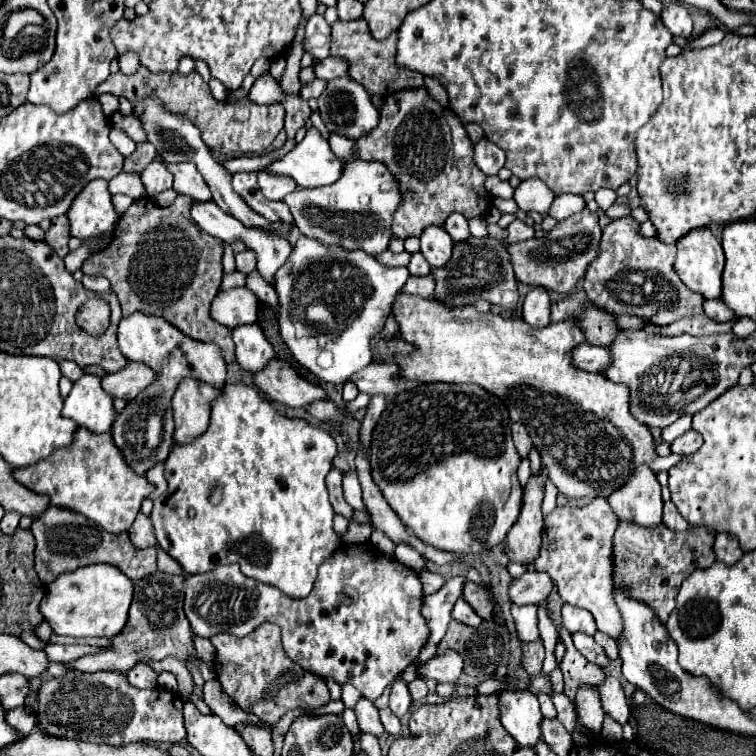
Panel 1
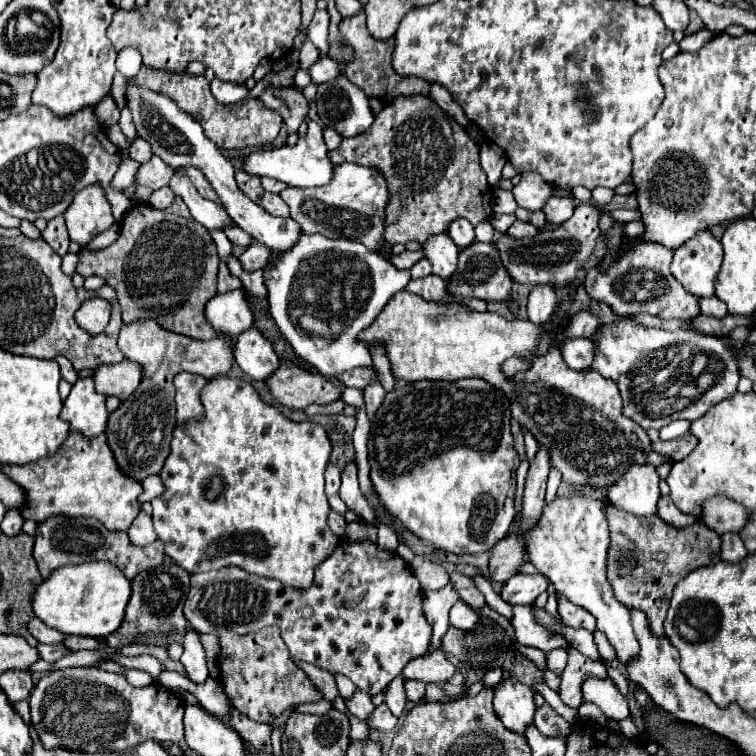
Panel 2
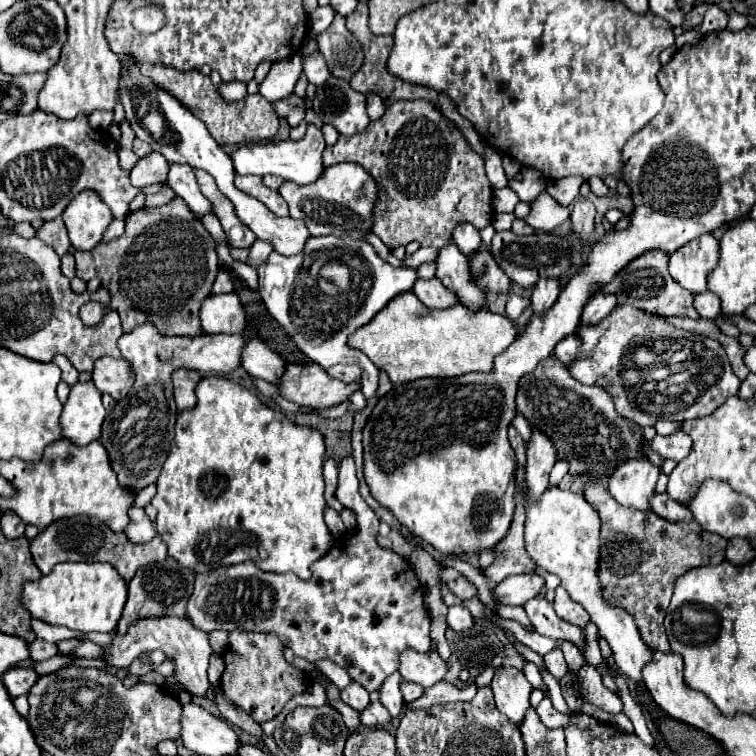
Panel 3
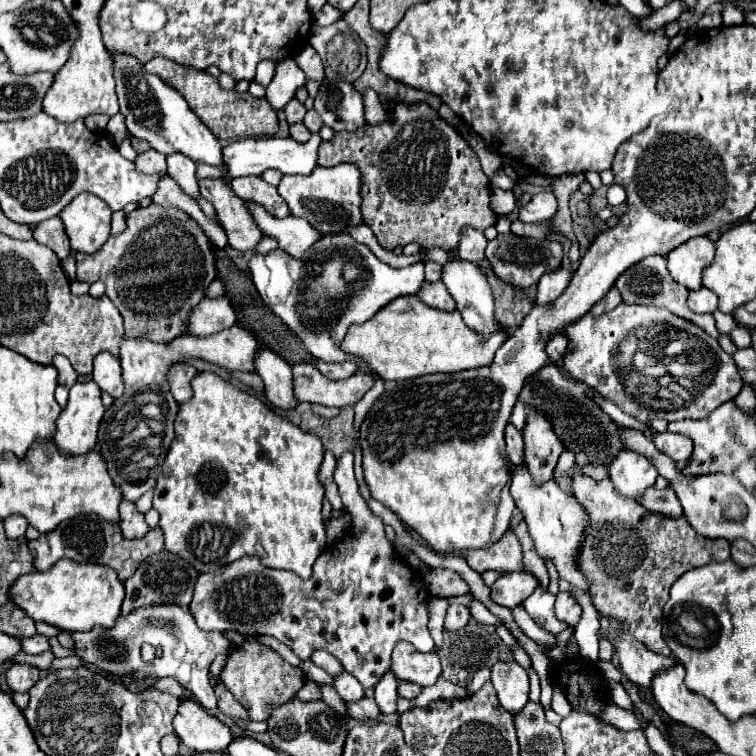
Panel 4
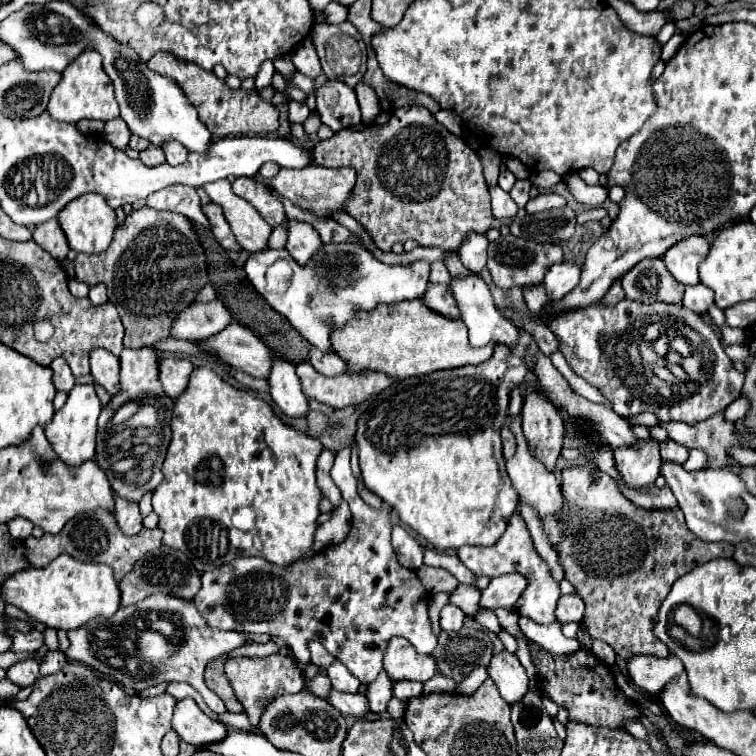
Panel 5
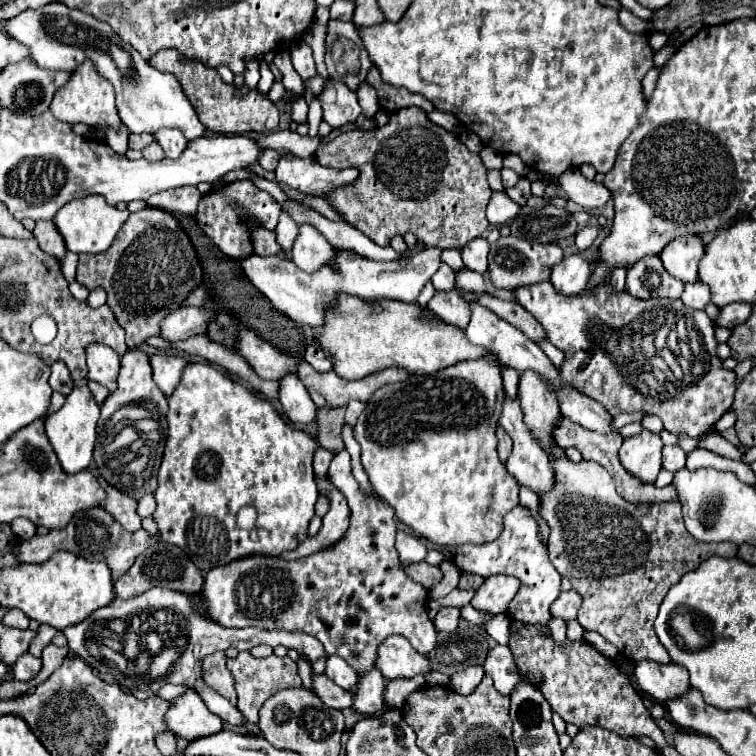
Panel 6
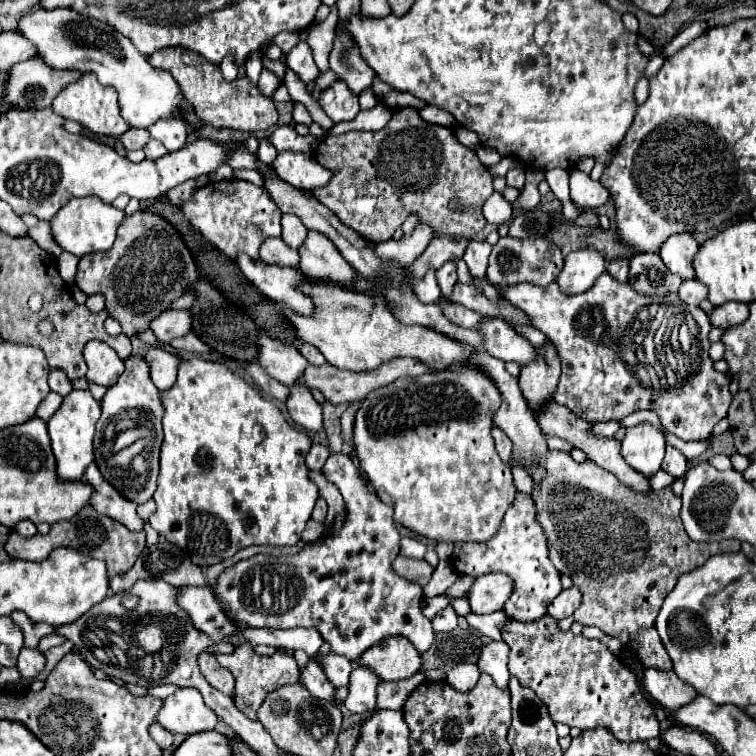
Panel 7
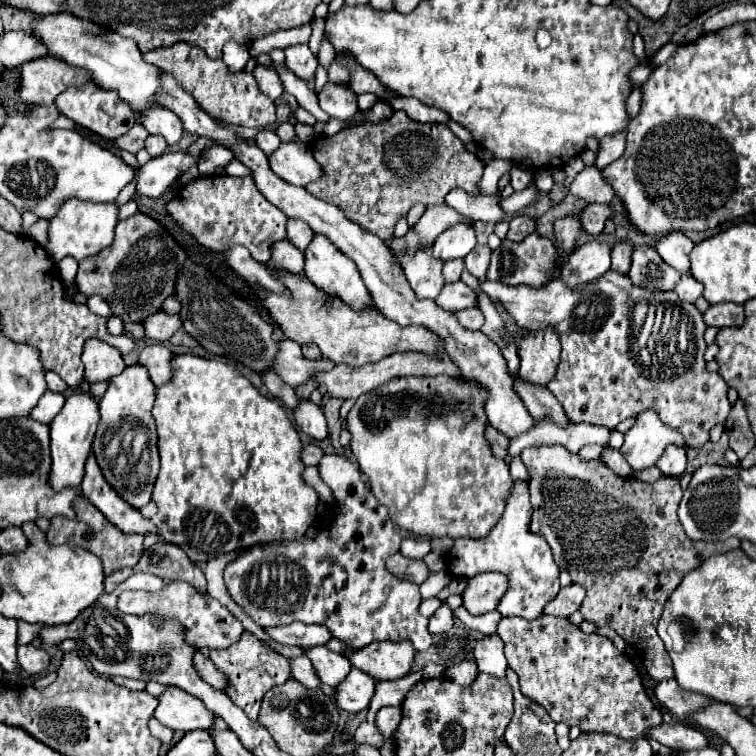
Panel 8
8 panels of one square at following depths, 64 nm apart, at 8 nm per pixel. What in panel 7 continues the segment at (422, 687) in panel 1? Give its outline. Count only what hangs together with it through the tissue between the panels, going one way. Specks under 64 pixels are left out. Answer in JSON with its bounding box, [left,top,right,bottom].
[376,672,424,710]

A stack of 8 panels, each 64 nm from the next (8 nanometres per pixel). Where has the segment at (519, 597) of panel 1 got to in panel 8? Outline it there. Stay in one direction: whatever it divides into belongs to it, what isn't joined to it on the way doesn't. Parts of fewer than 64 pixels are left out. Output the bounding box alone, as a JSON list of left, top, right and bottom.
[462,572,508,616]

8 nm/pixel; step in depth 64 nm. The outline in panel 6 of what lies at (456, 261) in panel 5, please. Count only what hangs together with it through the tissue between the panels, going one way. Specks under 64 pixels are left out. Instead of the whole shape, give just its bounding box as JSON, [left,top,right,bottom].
[455,269,486,293]

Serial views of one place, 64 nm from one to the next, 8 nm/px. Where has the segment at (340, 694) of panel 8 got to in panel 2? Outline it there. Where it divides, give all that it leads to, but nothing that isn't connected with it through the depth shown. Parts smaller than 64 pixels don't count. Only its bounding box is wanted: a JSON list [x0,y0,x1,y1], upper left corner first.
[384,676,406,716]

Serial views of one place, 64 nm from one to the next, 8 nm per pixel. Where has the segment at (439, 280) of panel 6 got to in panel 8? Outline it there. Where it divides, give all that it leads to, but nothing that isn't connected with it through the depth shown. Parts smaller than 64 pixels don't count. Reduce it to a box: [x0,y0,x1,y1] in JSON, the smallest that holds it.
[444,258,464,282]

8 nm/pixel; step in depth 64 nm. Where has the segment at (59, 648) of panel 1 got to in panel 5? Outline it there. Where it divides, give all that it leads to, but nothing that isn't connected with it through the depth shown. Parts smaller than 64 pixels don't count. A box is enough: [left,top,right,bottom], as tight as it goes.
[10,630,44,652]

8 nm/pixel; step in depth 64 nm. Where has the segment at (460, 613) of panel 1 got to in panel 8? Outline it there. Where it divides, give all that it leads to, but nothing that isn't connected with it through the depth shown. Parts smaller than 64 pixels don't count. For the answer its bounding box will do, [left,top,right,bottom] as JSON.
[428,604,454,634]

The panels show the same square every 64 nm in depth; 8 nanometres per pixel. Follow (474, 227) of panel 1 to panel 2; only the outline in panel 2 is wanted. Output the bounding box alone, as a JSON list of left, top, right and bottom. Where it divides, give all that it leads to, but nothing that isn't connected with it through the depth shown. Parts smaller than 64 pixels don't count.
[474,222,494,242]

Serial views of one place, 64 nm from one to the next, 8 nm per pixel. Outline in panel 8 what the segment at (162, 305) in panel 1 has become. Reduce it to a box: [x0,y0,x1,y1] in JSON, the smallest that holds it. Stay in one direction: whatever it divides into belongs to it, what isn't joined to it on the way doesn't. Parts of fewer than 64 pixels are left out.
[76,214,186,322]

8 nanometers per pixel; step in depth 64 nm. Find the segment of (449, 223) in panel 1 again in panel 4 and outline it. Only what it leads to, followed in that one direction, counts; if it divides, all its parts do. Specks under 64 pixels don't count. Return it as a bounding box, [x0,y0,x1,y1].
[458,228,486,264]

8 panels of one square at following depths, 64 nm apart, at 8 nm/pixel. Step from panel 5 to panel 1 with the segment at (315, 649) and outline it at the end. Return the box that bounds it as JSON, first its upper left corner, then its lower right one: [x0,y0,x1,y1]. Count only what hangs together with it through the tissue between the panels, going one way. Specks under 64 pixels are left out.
[342,684,360,708]

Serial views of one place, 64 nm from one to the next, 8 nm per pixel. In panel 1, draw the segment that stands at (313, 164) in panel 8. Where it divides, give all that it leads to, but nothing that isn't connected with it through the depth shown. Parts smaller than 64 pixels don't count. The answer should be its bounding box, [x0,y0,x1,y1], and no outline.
[284,162,400,256]

